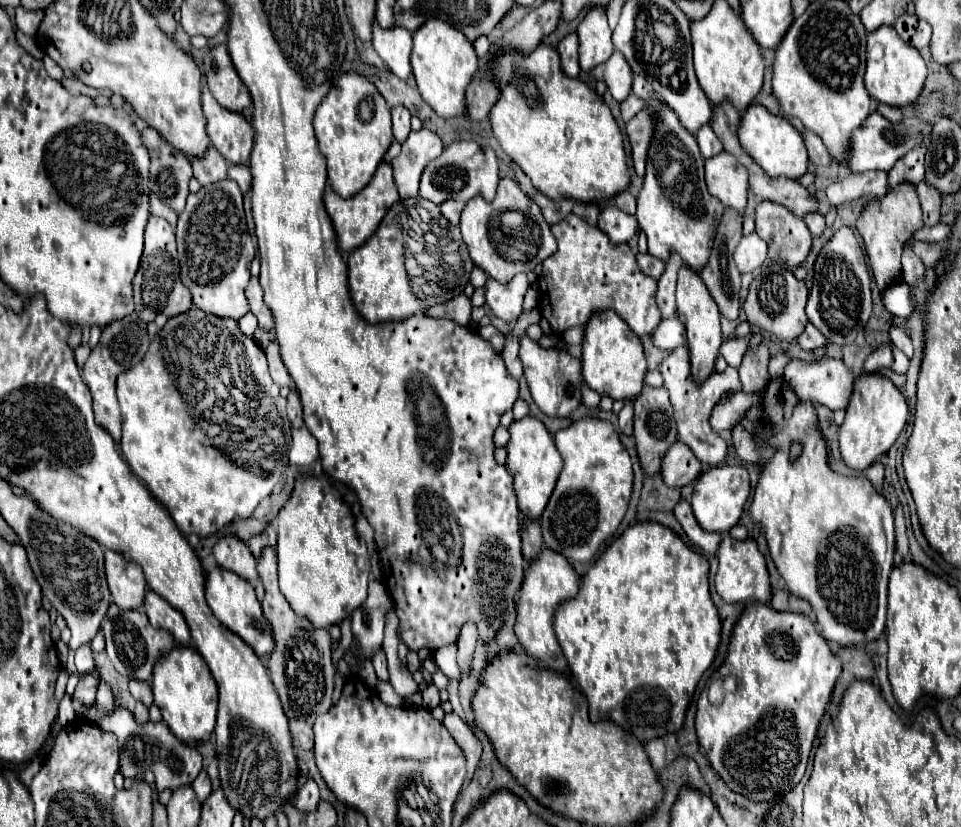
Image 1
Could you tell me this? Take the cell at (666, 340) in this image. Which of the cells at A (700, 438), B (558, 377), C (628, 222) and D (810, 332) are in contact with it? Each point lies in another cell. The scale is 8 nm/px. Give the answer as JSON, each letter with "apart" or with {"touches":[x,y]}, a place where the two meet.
{"A":{"touches":[677,347]},"B":"apart","C":"apart","D":"apart"}

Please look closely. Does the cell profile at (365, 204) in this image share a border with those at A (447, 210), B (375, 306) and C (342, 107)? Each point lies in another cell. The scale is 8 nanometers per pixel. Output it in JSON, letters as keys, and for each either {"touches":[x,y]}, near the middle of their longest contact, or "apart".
{"A":"apart","B":{"touches":[370,236]},"C":{"touches":[356,192]}}

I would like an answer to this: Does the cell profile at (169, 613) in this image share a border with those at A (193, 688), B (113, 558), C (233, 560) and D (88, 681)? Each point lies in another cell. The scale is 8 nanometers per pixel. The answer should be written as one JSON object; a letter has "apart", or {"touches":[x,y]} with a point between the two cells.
{"A":{"touches":[182,644]},"B":{"touches":[144,598]},"C":"apart","D":"apart"}

